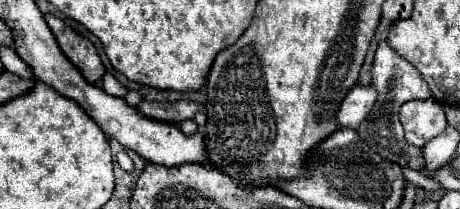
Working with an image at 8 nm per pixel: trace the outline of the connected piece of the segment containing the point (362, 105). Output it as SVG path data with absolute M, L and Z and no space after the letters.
M355 85L347 97L343 99L343 103L339 105L337 113L335 113L335 123L339 127L349 127L349 129L357 129L359 123L367 117L367 113L371 111L373 103L375 103L375 89L373 87L361 87Z

